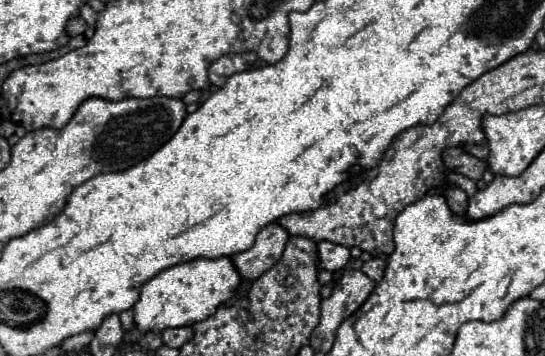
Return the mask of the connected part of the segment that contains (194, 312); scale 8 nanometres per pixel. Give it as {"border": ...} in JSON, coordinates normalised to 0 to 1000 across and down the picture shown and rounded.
{"border":[[[422,722],[404,728],[356,728],[334,744],[319,744],[275,789],[268,789],[257,812],[257,834],[246,857],[246,913],[253,930],[283,930],[297,935],[312,919],[341,919],[363,902],[382,896],[400,857],[418,846],[440,801],[440,772],[426,744]]]}

